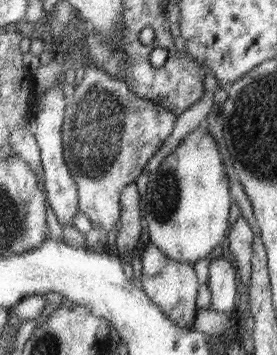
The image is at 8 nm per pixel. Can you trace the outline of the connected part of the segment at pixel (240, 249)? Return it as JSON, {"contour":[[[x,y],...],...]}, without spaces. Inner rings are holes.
{"contour":[[[238,217],[232,224],[232,229],[228,230],[228,246],[230,254],[239,267],[239,274],[242,276],[242,285],[249,289],[251,278],[251,261],[254,258],[255,231],[248,225],[244,217]]]}

